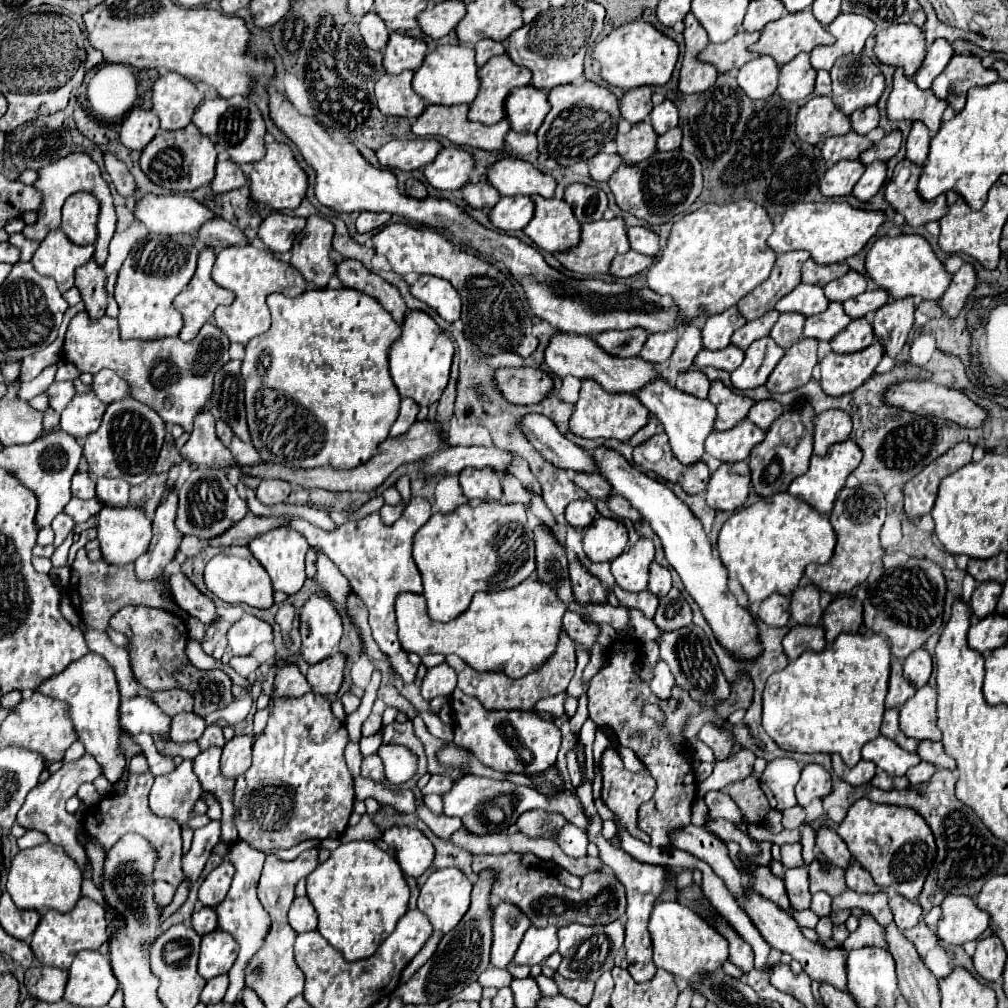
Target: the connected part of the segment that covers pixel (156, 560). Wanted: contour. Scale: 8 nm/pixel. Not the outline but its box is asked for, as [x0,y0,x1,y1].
[135,490,183,580]

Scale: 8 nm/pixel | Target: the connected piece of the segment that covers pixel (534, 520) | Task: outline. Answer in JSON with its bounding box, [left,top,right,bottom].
[527,490,565,544]

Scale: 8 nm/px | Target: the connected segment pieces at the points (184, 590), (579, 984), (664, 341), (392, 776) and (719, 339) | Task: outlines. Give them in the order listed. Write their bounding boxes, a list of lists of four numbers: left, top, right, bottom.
[[171,574,217,626],[553,972,595,1006],[639,330,677,366],[379,744,415,784],[701,306,745,350]]

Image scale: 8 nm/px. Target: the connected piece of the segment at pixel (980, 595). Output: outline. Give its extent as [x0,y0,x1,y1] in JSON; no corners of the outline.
[971,582,1001,618]

